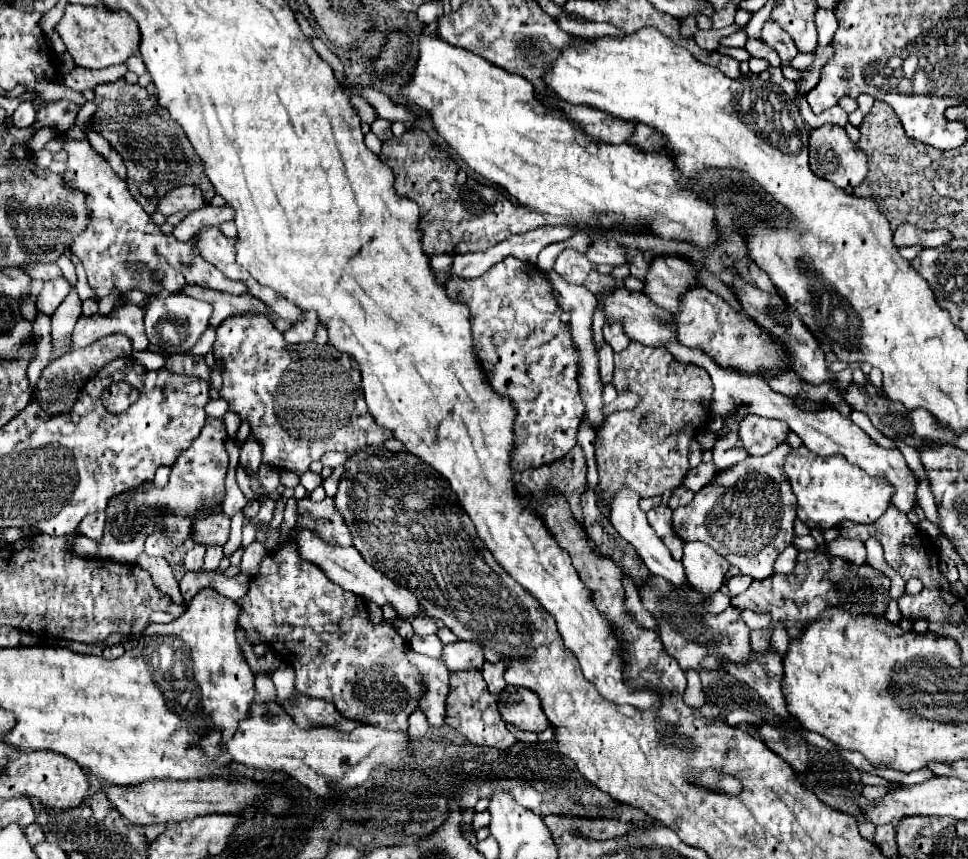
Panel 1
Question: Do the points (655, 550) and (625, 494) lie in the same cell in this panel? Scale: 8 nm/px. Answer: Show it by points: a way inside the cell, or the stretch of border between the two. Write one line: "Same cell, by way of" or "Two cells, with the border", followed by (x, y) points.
Same cell, by way of (631, 534)

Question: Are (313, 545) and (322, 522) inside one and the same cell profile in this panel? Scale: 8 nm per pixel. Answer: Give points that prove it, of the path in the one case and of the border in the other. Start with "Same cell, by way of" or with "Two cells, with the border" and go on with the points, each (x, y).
Two cells, with the border (293, 532), (313, 531), (317, 532), (329, 544), (340, 547), (353, 546)

